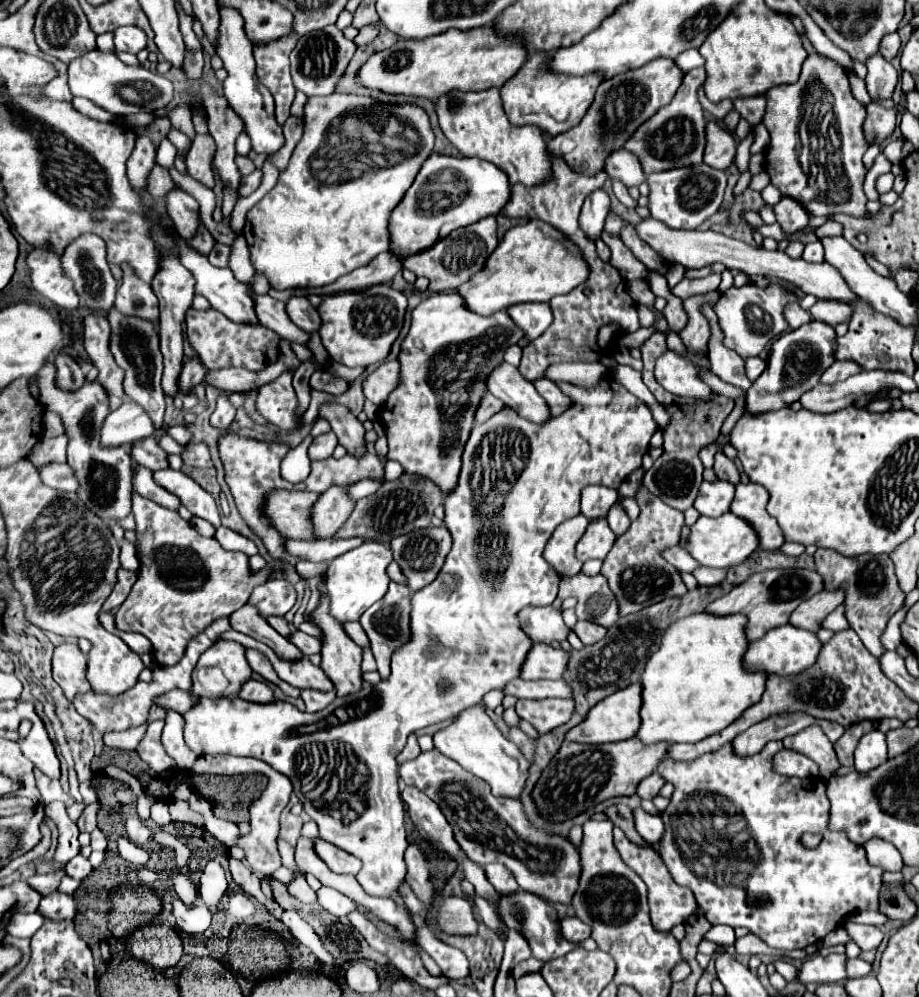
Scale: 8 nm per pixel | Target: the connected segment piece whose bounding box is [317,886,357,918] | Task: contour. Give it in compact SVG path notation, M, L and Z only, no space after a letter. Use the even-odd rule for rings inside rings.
M323 886L323 888L317 892L317 900L319 900L319 904L321 904L325 910L329 910L331 914L335 914L335 916L339 916L339 918L345 918L347 914L351 914L351 912L357 910L357 904L355 904L353 900L349 900L345 894L341 894L341 892L333 890L333 888L325 888L325 886Z

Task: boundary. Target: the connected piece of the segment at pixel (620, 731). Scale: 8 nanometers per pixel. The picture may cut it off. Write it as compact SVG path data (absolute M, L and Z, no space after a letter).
M641 682L631 684L623 690L617 690L615 694L607 696L599 706L593 706L587 714L587 718L571 728L567 732L567 740L571 742L581 742L581 744L605 744L605 742L619 742L619 740L629 740L637 734L639 730L639 710L641 710Z

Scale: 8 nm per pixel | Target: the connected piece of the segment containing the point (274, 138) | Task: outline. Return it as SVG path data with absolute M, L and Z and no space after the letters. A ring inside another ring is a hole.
M221 8L221 26L219 26L219 46L217 56L223 60L223 68L227 70L227 78L223 82L223 96L227 98L227 104L235 110L235 114L241 116L245 124L245 132L251 138L251 148L257 154L275 154L283 146L283 132L281 126L275 122L273 114L273 98L271 92L259 84L255 76L255 58L253 58L253 46L245 36L243 30L243 18L239 12Z

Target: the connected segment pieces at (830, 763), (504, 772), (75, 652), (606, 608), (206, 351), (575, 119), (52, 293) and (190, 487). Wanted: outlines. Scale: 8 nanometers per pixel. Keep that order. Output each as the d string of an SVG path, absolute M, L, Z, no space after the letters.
M809 726L795 736L787 736L785 748L807 754L813 762L817 762L819 776L823 780L829 780L841 768L841 764L835 756L833 744L827 740L827 736L821 732L819 726Z
M477 704L477 706L471 706L469 710L463 710L451 726L439 730L433 736L433 742L441 754L445 754L447 758L453 758L467 772L471 772L479 780L487 782L491 786L491 794L519 800L523 786L527 782L531 762L521 754L521 750L511 740L507 740L495 728L491 718L485 714L483 704Z
M61 644L53 654L53 680L63 688L69 700L79 692L87 692L91 686L85 678L87 662L77 644Z
M575 574L563 578L559 586L559 598L565 600L569 596L577 598L575 612L579 620L591 620L595 624L611 628L619 618L615 596L611 594L609 584L601 574Z
M187 310L187 336L199 358L209 370L228 367L247 368L259 372L279 358L279 334L267 330L265 326L247 326L231 322L225 314L217 310Z
M547 52L531 54L527 64L523 64L523 68L501 88L501 99L511 124L535 124L549 136L555 136L579 124L579 118L583 118L587 106L591 106L595 98L599 82L605 78L599 78L599 74L585 74L583 78L569 74L547 74L547 70L543 70L543 58L547 58Z
M35 248L27 256L27 266L31 270L31 286L39 294L65 310L77 308L79 296L75 294L71 280L63 276L57 254L51 254L51 250L47 252Z
M167 468L167 470L155 472L153 478L167 492L177 494L177 498L181 498L181 504L193 516L199 516L199 518L211 522L215 528L221 526L221 516L219 516L215 498L209 492L205 492L199 484L195 484L195 480L191 480L187 474Z

